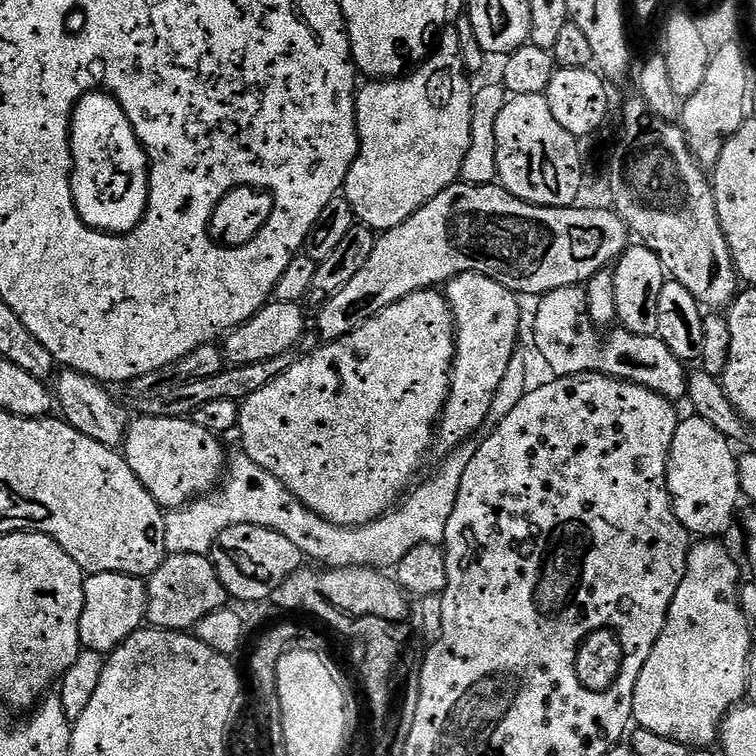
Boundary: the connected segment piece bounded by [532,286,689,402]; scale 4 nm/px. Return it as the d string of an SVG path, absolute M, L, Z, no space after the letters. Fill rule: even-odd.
M583 287L550 290L535 304L532 340L553 377L599 372L601 376L615 376L617 380L654 390L673 402L687 397L689 373L684 372L684 361L672 354L666 342L656 336L635 336L633 332L612 330L603 340L601 329L596 327L588 313L588 293Z

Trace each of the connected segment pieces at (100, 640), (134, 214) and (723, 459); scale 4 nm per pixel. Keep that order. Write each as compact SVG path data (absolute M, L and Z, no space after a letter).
M93 572L85 579L80 643L87 651L111 654L126 638L145 627L147 618L148 586L141 577Z
M103 90L89 92L88 95L83 96L72 111L72 197L84 225L96 232L109 234L132 232L140 224L140 219L144 217L144 211L148 209L148 156L144 153L144 145L137 138L131 122L128 121L128 115L124 113L122 106L116 101L116 97Z
M692 414L681 419L674 434L674 442L668 455L668 497L672 500L672 509L682 522L682 526L696 538L720 538L732 524L732 515L736 512L736 503L741 503L740 483L738 482L737 453L732 453L733 445L710 422L701 416Z

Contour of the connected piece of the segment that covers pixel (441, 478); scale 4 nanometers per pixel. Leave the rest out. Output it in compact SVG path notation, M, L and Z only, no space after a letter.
M475 439L459 444L447 453L444 465L421 488L413 487L390 512L362 524L358 528L343 528L331 524L314 514L297 496L290 494L286 486L274 474L262 470L258 462L237 454L229 459L219 485L211 492L197 496L180 508L171 509L164 517L166 546L173 556L198 554L208 556L222 530L235 524L262 526L282 534L309 561L317 560L324 568L374 568L392 570L414 546L440 544L446 534L446 522L454 514L454 502L458 502L458 490L462 486L462 474L470 466L478 444Z

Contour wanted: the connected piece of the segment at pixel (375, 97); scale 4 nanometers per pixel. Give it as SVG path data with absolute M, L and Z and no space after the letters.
M448 26L440 33L440 39L432 55L415 70L409 71L403 78L394 80L373 79L371 82L365 83L368 84L365 88L363 85L357 91L356 129L358 130L358 138L360 139L360 149L350 166L350 170L346 174L346 182L342 189L342 195L352 208L353 217L359 223L365 224L367 228L371 228L377 234L389 232L394 226L402 226L402 222L406 222L406 218L410 218L419 208L426 206L426 202L430 202L438 194L442 194L442 190L446 190L450 185L460 180L462 162L466 158L466 150L470 150L470 118L472 117L474 84L471 84L468 80L471 80L470 73L464 68L464 62L459 54L458 34L455 27Z

